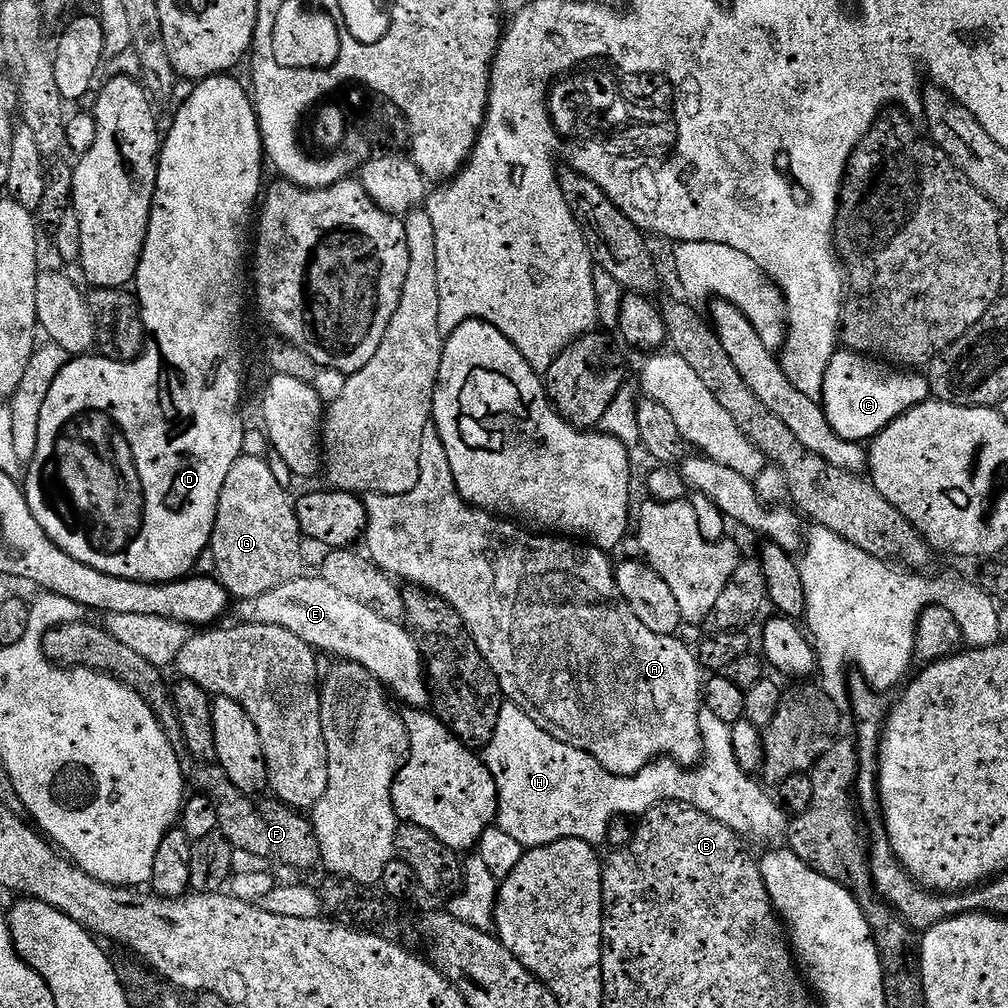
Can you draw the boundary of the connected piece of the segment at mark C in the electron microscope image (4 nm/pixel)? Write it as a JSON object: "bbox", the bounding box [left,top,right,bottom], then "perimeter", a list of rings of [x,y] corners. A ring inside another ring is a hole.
{"bbox":[822,350,929,442],"perimeter":[[[837,350],[826,366],[822,407],[832,429],[853,442],[868,442],[902,414],[929,399],[928,381],[916,370],[901,370],[861,352]]]}

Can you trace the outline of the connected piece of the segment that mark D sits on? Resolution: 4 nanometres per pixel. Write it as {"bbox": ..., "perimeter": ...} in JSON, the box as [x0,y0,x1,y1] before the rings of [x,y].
{"bbox":[22,74,266,582],"perimeter":[[[221,74],[221,75],[218,75],[218,76],[207,76],[207,77],[206,77],[206,79],[204,79],[204,80],[202,80],[202,81],[199,81],[199,83],[197,83],[197,84],[196,84],[196,85],[195,85],[195,87],[193,87],[193,88],[196,88],[196,89],[194,89],[194,90],[193,90],[193,92],[192,92],[192,93],[190,93],[190,94],[189,94],[189,96],[188,96],[188,97],[186,97],[186,98],[185,98],[185,100],[184,100],[184,105],[182,105],[182,106],[181,106],[181,108],[180,108],[180,109],[178,109],[178,110],[177,110],[177,112],[176,112],[176,117],[174,117],[174,118],[173,118],[173,120],[172,120],[172,125],[170,125],[170,126],[169,126],[169,128],[168,128],[168,132],[167,132],[167,128],[166,128],[166,135],[165,135],[165,136],[164,136],[164,137],[163,137],[163,140],[162,140],[162,147],[161,147],[161,150],[160,150],[160,155],[159,155],[159,157],[158,157],[158,167],[157,167],[157,169],[156,169],[156,193],[155,193],[155,194],[154,194],[154,198],[153,198],[153,199],[152,199],[152,213],[151,213],[151,214],[150,214],[150,222],[149,222],[149,223],[148,223],[148,233],[147,233],[147,234],[146,234],[146,238],[145,238],[145,239],[144,239],[144,249],[143,249],[143,250],[142,250],[142,254],[141,254],[141,255],[140,255],[140,265],[139,265],[139,266],[138,266],[138,270],[137,270],[137,271],[136,271],[136,278],[135,278],[135,281],[134,281],[134,295],[135,295],[135,297],[136,297],[136,299],[137,299],[137,300],[138,300],[138,299],[139,299],[139,298],[141,298],[141,296],[144,296],[144,300],[152,300],[152,316],[160,316],[160,317],[162,317],[162,356],[156,356],[156,352],[149,352],[149,351],[143,351],[143,352],[141,352],[141,353],[140,353],[140,355],[139,355],[139,356],[137,356],[137,357],[136,357],[136,359],[134,359],[134,360],[129,360],[129,361],[128,361],[128,363],[126,363],[126,364],[119,364],[119,363],[118,363],[118,362],[117,362],[117,360],[106,360],[106,359],[103,359],[103,358],[95,358],[95,359],[96,359],[96,360],[88,360],[88,359],[90,359],[90,358],[72,358],[72,359],[69,359],[69,362],[68,362],[68,364],[67,364],[67,365],[66,365],[66,366],[62,366],[62,370],[61,370],[61,371],[60,371],[60,373],[59,373],[59,374],[58,374],[58,378],[54,378],[54,386],[50,386],[50,394],[46,394],[46,402],[45,402],[45,404],[43,404],[43,406],[42,406],[42,418],[38,418],[38,446],[37,446],[37,447],[36,447],[36,449],[35,449],[35,450],[34,450],[34,458],[33,458],[33,459],[32,459],[32,463],[31,463],[31,464],[29,464],[29,465],[27,465],[27,468],[26,468],[26,475],[25,475],[25,476],[24,476],[24,477],[23,477],[23,480],[22,480],[22,489],[23,489],[23,492],[24,492],[24,496],[25,496],[25,498],[26,498],[26,499],[27,499],[27,500],[28,500],[28,504],[29,504],[29,508],[30,508],[30,510],[31,510],[31,511],[32,511],[32,512],[33,512],[33,516],[34,516],[34,518],[35,518],[35,519],[36,519],[36,520],[37,520],[37,522],[38,522],[38,525],[39,525],[39,526],[40,526],[40,527],[41,527],[41,528],[42,528],[42,530],[44,530],[44,531],[45,531],[45,534],[46,534],[46,535],[47,535],[47,536],[48,536],[48,537],[49,537],[49,539],[51,539],[51,540],[52,540],[52,541],[53,541],[53,543],[55,543],[55,544],[56,544],[56,545],[57,545],[57,547],[59,547],[59,548],[60,548],[60,549],[61,549],[61,551],[63,551],[63,552],[64,552],[64,553],[65,553],[65,554],[67,554],[67,556],[69,556],[69,557],[70,557],[70,558],[74,558],[74,559],[75,559],[75,560],[77,560],[77,561],[78,561],[78,562],[82,562],[82,563],[83,563],[83,564],[85,564],[85,565],[86,565],[86,566],[90,566],[90,567],[91,567],[91,568],[93,568],[93,569],[94,569],[94,570],[98,570],[98,571],[99,571],[99,572],[101,572],[101,573],[102,573],[102,574],[106,574],[106,575],[107,575],[107,576],[117,576],[117,577],[118,577],[118,578],[126,578],[126,579],[127,579],[127,580],[143,580],[143,581],[145,581],[145,582],[171,582],[171,581],[173,581],[173,580],[178,580],[178,579],[181,579],[181,578],[184,578],[184,577],[187,577],[187,576],[188,576],[188,575],[189,575],[189,573],[191,573],[191,572],[192,572],[192,571],[193,571],[193,569],[195,569],[195,566],[196,566],[196,561],[197,561],[197,560],[199,560],[199,558],[200,558],[200,555],[201,555],[201,554],[202,554],[202,550],[206,550],[206,549],[207,549],[207,548],[208,548],[208,547],[210,547],[210,545],[211,545],[211,543],[212,543],[212,531],[213,531],[213,530],[214,530],[214,522],[215,522],[215,521],[216,521],[216,511],[217,511],[217,510],[218,510],[218,498],[219,498],[219,497],[220,497],[220,495],[221,495],[221,494],[222,494],[222,486],[223,486],[223,485],[224,485],[224,483],[225,483],[225,482],[226,482],[226,477],[227,477],[227,475],[228,475],[228,474],[230,474],[230,468],[231,468],[231,466],[234,466],[234,462],[236,462],[236,461],[237,461],[237,460],[238,460],[238,458],[239,458],[239,457],[240,457],[240,456],[242,456],[242,455],[243,455],[243,454],[244,454],[244,451],[245,451],[245,448],[244,448],[244,420],[243,420],[243,418],[242,418],[242,376],[243,376],[243,374],[244,374],[244,350],[243,350],[243,348],[242,348],[242,318],[243,318],[243,316],[244,316],[244,292],[243,292],[243,290],[244,290],[244,274],[243,274],[243,272],[244,272],[244,262],[243,262],[243,260],[244,260],[244,244],[245,244],[245,242],[246,242],[246,238],[247,238],[247,236],[248,236],[248,224],[249,224],[249,222],[250,222],[250,216],[251,216],[251,214],[252,214],[252,217],[253,217],[253,214],[254,214],[254,209],[255,209],[255,208],[256,208],[256,207],[257,207],[257,204],[258,204],[258,201],[259,201],[259,200],[260,200],[260,199],[261,199],[261,196],[262,196],[262,184],[261,184],[261,188],[260,188],[260,175],[262,175],[262,174],[263,174],[263,172],[264,172],[264,168],[265,168],[265,169],[266,169],[266,157],[265,157],[265,155],[264,155],[264,147],[263,147],[263,146],[262,146],[262,142],[261,142],[261,141],[260,141],[260,127],[259,127],[259,126],[258,126],[258,122],[257,122],[257,121],[256,121],[256,109],[255,109],[255,107],[254,107],[254,101],[253,101],[253,99],[252,99],[252,97],[251,97],[251,95],[249,95],[249,93],[248,93],[248,92],[247,92],[247,91],[246,91],[246,88],[245,88],[245,85],[244,85],[244,88],[243,88],[243,86],[242,86],[242,85],[240,85],[240,84],[239,84],[239,82],[238,82],[238,81],[236,81],[236,80],[235,80],[235,78],[234,78],[234,77],[235,77],[235,75],[232,75],[232,74]]]}

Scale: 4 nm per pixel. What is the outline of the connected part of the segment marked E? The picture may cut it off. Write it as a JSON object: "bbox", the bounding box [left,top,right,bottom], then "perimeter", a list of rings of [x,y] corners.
{"bbox":[235,575,430,710],"perimeter":[[[302,575],[296,580],[286,582],[286,586],[278,586],[258,598],[241,600],[235,608],[235,619],[239,623],[280,626],[282,630],[290,630],[290,634],[302,638],[302,642],[306,642],[317,653],[329,652],[332,656],[340,656],[336,658],[341,661],[362,666],[378,683],[383,684],[393,697],[396,695],[402,703],[409,704],[409,709],[424,710],[429,707],[430,685],[424,671],[424,659],[420,657],[420,651],[411,631],[403,623],[382,618],[374,614],[374,610],[366,610],[362,602],[354,602],[354,598],[346,598],[342,590],[334,590],[334,586],[320,579],[319,575]]]}

